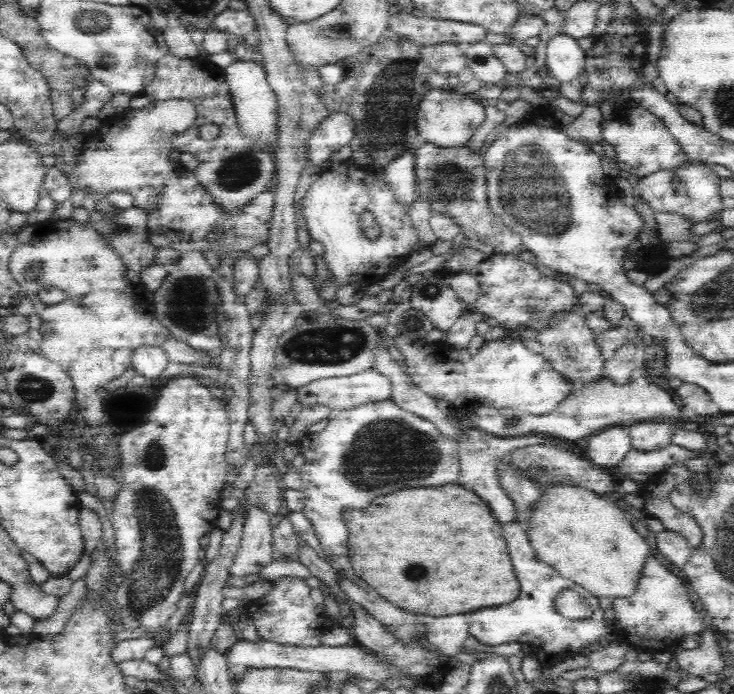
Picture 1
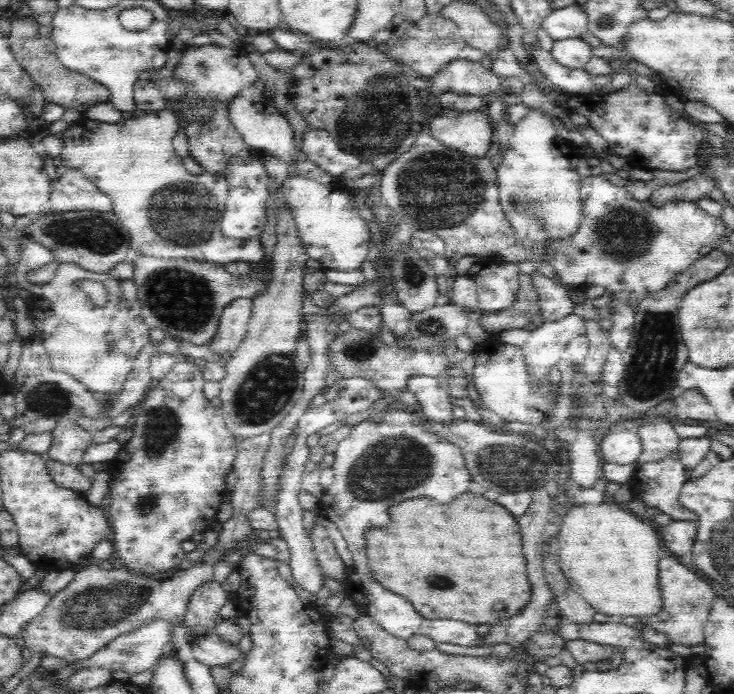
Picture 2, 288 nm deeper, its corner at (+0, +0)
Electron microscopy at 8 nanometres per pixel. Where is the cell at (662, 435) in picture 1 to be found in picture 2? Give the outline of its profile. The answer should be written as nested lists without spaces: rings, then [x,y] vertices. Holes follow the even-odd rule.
[[[646,422],[636,432],[644,446],[638,466],[664,460],[670,452],[678,450],[680,442],[682,442],[676,434],[676,428],[670,426],[668,422]]]

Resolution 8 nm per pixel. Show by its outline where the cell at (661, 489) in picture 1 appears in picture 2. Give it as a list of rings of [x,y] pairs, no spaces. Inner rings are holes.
[[[678,450],[670,452],[660,462],[642,464],[638,468],[640,470],[632,480],[632,490],[646,506],[660,510],[660,514],[668,514],[674,522],[698,520],[698,516],[684,512],[678,504],[684,484],[690,482],[690,474],[682,466]]]

